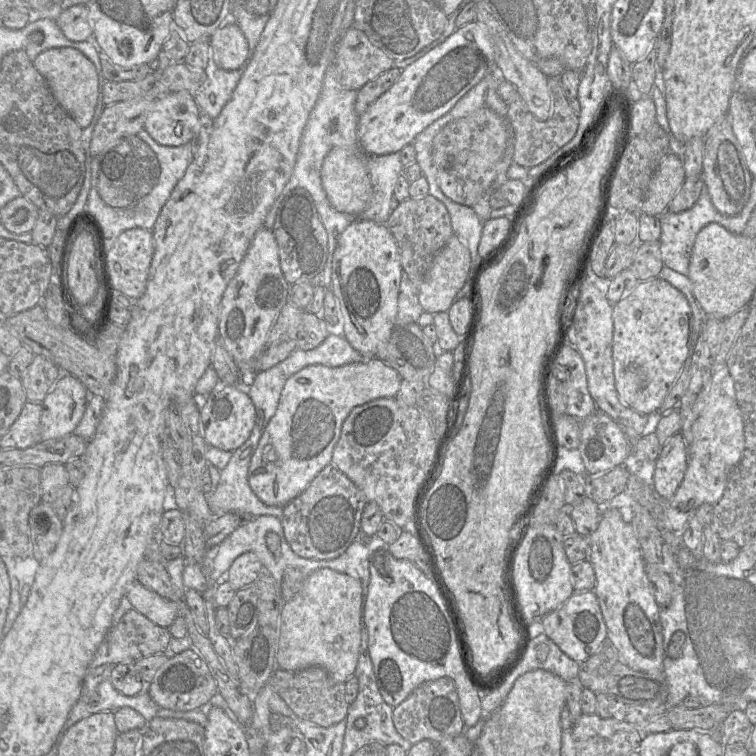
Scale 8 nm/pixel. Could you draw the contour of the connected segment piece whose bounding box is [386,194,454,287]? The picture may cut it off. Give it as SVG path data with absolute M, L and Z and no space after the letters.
M428 194L399 202L392 211L386 226L394 236L401 255L401 265L410 280L419 287L432 265L435 256L454 235L451 217L446 206Z

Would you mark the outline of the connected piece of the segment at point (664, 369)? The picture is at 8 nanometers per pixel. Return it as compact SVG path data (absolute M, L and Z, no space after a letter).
M659 277L640 281L619 302L613 304L613 363L615 386L623 403L643 414L655 414L672 389L686 358L696 345L691 307L678 289Z

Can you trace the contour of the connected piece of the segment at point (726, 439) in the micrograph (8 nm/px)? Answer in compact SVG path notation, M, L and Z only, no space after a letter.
M717 366L710 381L708 394L704 400L703 408L692 426L692 441L688 451L687 470L677 491L669 501L664 502L663 521L672 531L684 529L688 520L696 516L698 507L703 503L715 505L722 498L727 482L733 468L740 461L745 446L743 416L736 398L735 384L728 366Z

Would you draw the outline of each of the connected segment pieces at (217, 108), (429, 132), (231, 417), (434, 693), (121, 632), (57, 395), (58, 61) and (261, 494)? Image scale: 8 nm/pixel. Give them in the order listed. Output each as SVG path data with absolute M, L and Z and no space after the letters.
M211 67L205 82L194 93L200 111L215 119L230 100L244 68L224 70Z
M445 114L417 135L413 141L413 146L416 150L416 162L421 167L423 176L426 177L431 193L441 198L444 194L437 182L437 170L432 159L432 142L434 137L446 126L449 122L458 118L452 118L450 114Z
M219 385L207 396L200 398L200 419L206 443L233 452L249 438L256 422L256 409L247 389L239 385Z
M445 676L419 685L393 709L393 722L398 733L412 744L421 740L430 740L437 744L464 733L466 726L453 679Z
M132 608L121 618L118 623L113 624L106 636L108 642L108 661L116 666L118 664L135 663L136 661L153 654L168 653L168 645L172 636L169 629L160 627L145 617L143 614Z
M63 373L42 401L41 437L43 441L73 434L85 412L90 394L83 383Z
M56 47L41 52L35 58L33 64L37 71L46 80L54 98L59 103L59 105L74 119L74 121L82 129L88 127L94 116L99 92L99 79L93 62L76 48Z
M378 357L340 367L310 365L292 375L283 387L276 413L264 429L250 460L248 482L253 492L268 506L284 507L291 502L332 463L333 451L340 438L343 423L352 409L379 398L394 398L401 382L399 373Z

